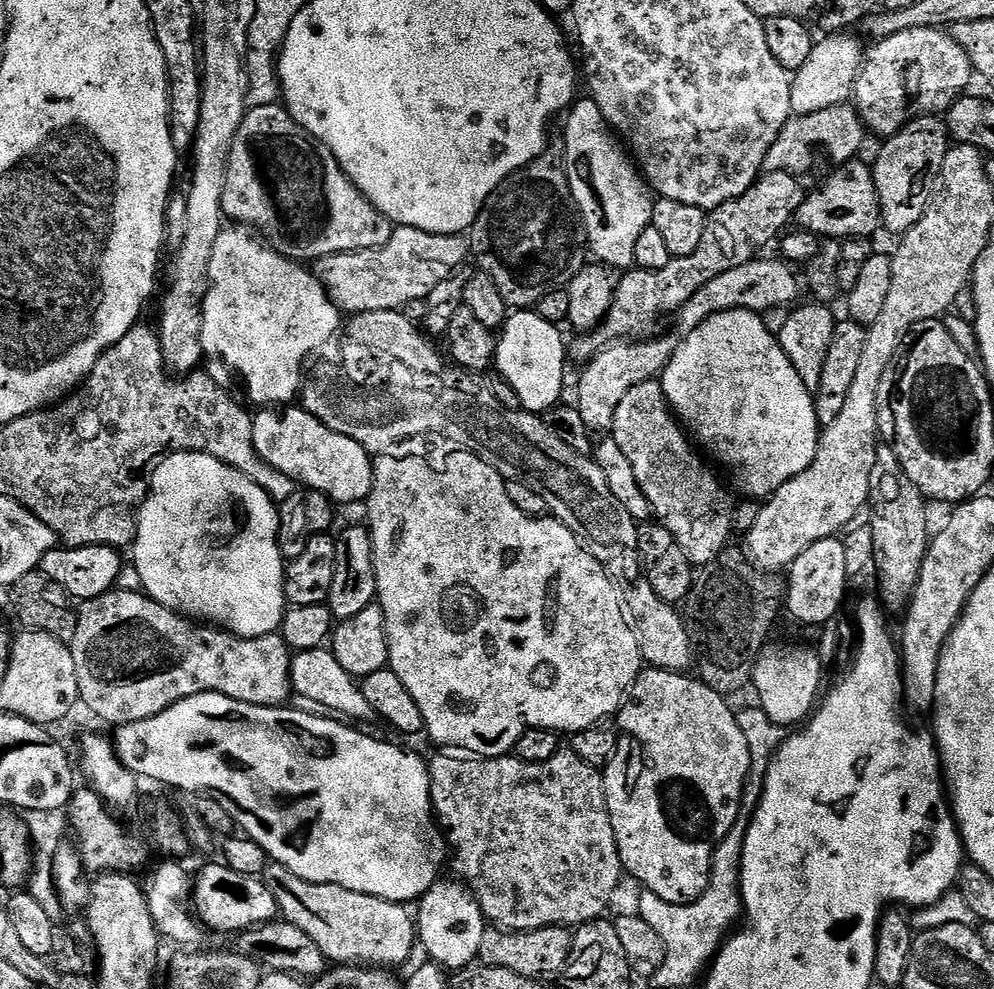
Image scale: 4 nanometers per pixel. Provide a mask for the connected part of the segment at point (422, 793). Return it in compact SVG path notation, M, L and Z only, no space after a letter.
M199 692L193 696L188 696L185 700L179 700L177 704L172 704L166 710L162 710L157 716L151 716L145 720L130 722L129 724L121 724L115 729L116 744L114 740L114 751L118 759L123 762L131 772L136 773L137 777L144 778L149 776L152 780L157 780L160 784L169 784L172 788L181 788L184 794L189 792L198 792L201 794L211 794L216 797L218 802L222 802L222 807L230 813L230 818L234 818L237 829L243 835L249 836L254 842L258 842L258 846L262 846L262 850L266 850L269 861L286 866L286 870L290 870L290 874L298 874L298 878L306 878L306 882L322 882L323 884L333 884L334 886L342 886L346 890L354 890L362 894L370 894L377 896L383 900L395 900L397 902L419 901L420 897L425 896L432 889L433 884L437 883L440 872L440 863L446 860L446 840L442 835L441 829L438 827L437 821L434 819L432 811L432 787L430 786L430 776L428 774L428 765L425 757L415 756L412 752L407 752L404 748L399 748L396 744L387 744L384 740L375 740L372 736L363 736L356 728L347 728L339 719L333 718L328 714L317 714L315 712L304 712L295 706L269 706L267 704L247 704L246 702L238 702L234 698L230 698L226 694L218 694L217 692Z

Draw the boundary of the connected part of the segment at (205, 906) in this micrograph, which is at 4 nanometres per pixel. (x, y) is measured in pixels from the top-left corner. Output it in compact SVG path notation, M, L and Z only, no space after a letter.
M223 862L208 864L200 873L195 873L190 903L201 925L210 930L217 928L220 932L255 928L280 916L278 902L263 878L238 874L238 870L230 870Z

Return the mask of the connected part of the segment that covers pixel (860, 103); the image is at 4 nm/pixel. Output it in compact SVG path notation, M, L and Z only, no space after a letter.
M939 27L902 30L902 34L875 41L865 51L856 84L852 87L851 99L869 133L877 132L880 138L890 137L917 116L946 113L957 99L969 91L968 83L974 80L970 58L966 58L966 50L954 42L951 34L940 31Z

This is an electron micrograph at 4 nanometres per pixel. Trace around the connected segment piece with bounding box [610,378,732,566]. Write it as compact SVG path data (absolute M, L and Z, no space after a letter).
M659 379L638 382L618 402L610 436L622 446L622 454L630 458L634 478L638 478L638 486L646 494L652 516L663 528L670 530L689 562L703 566L716 559L728 544L732 504L728 501L727 490L704 465L705 457L694 447L689 433L668 407Z

